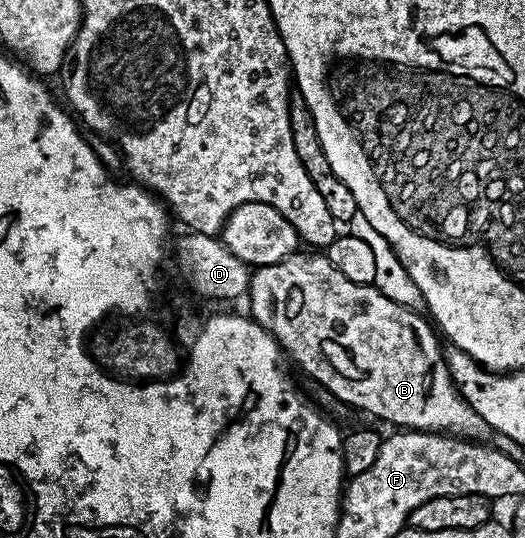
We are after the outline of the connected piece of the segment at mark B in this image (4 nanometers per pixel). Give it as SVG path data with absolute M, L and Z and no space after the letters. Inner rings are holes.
M295 253L289 255L284 261L280 261L276 265L257 268L251 274L250 290L248 292L250 308L248 308L248 311L265 331L270 332L274 336L274 340L277 341L278 346L282 348L283 352L288 353L289 358L291 355L319 383L317 385L319 388L329 391L335 400L339 399L340 402L347 403L350 407L359 407L362 411L371 411L376 418L383 419L386 423L395 423L395 428L398 429L413 429L415 431L429 431L431 433L450 432L465 437L470 441L485 443L493 442L494 439L497 440L499 438L498 431L492 429L492 425L488 425L488 421L484 421L484 417L480 417L480 413L476 413L476 409L472 409L472 405L468 405L468 401L458 392L457 387L454 386L454 382L450 376L450 370L446 364L443 348L438 348L439 336L436 334L431 320L425 314L414 311L410 307L400 305L396 301L392 301L392 297L384 297L384 293L380 293L377 287L369 283L348 281L348 277L344 277L344 273L340 273L340 269L336 269L336 265L332 265L332 261L328 261L325 254L302 254Z

